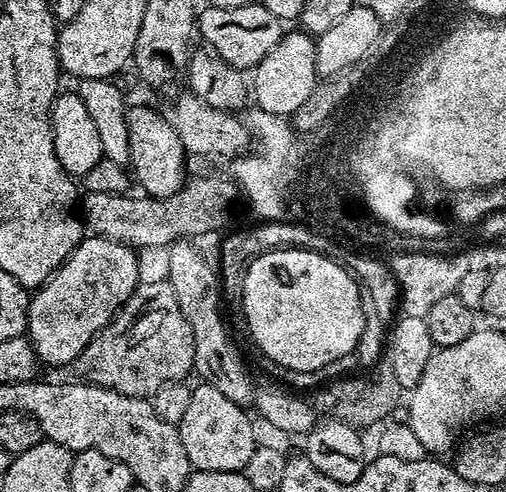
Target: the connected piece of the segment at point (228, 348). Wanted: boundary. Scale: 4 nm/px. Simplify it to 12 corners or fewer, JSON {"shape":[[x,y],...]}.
{"shape":[[171,244],[168,280],[193,329],[194,370],[238,407],[257,383],[219,312],[219,275]]}

